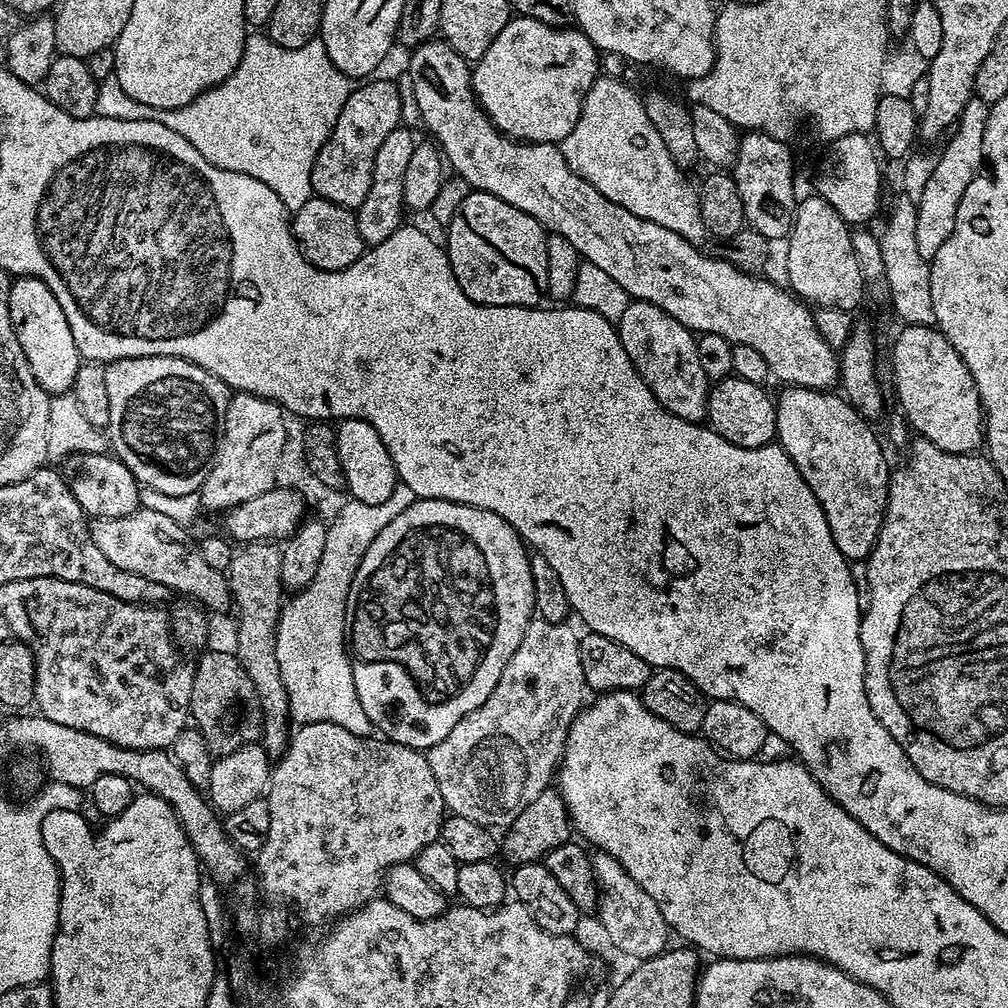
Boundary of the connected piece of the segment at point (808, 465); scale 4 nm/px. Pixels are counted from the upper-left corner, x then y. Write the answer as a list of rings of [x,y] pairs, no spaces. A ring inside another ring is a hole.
[[[791,386],[785,387],[783,391],[780,400],[778,396],[775,401],[776,440],[780,447],[786,450],[786,454],[794,462],[794,466],[798,466],[798,474],[802,474],[802,478],[806,478],[806,486],[810,486],[810,490],[814,490],[814,498],[818,498],[818,502],[822,506],[822,514],[826,514],[826,522],[830,522],[830,534],[834,534],[834,546],[838,546],[838,550],[842,550],[842,554],[850,562],[867,561],[884,521],[884,511],[888,505],[888,481],[890,479],[890,467],[888,468],[887,462],[884,461],[884,452],[880,449],[880,440],[876,437],[875,430],[872,429],[875,427],[864,417],[859,416],[843,395],[836,393],[835,396],[835,391],[819,388],[793,388]]]

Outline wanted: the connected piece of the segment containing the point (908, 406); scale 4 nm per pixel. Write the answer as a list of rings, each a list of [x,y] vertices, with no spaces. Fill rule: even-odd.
[[[924,322],[904,326],[892,344],[892,376],[896,379],[896,396],[904,411],[903,419],[919,439],[934,442],[938,450],[954,454],[975,453],[979,449],[976,447],[984,444],[984,409],[980,406],[974,380],[970,378],[970,370],[966,370],[966,362],[962,362],[958,350],[950,346],[939,328]]]

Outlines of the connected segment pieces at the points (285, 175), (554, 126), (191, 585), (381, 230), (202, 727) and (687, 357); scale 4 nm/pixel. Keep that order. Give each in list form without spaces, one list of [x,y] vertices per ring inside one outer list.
[[[260,34],[260,36],[249,35],[245,39],[242,58],[238,62],[234,74],[230,74],[221,84],[216,84],[213,88],[207,88],[202,94],[198,94],[198,98],[194,98],[181,108],[157,108],[154,112],[150,106],[134,102],[134,98],[130,98],[130,94],[126,94],[126,90],[122,90],[122,86],[118,86],[115,75],[99,81],[99,85],[96,115],[105,116],[106,118],[118,118],[119,120],[150,120],[154,116],[158,122],[170,126],[170,130],[182,134],[182,138],[186,138],[186,142],[190,142],[190,146],[194,146],[194,150],[198,150],[198,154],[202,154],[202,158],[206,158],[206,162],[210,162],[216,168],[234,170],[238,174],[250,174],[250,178],[258,178],[258,182],[266,182],[266,186],[270,186],[270,190],[274,190],[274,194],[278,194],[278,198],[282,198],[282,202],[289,213],[295,214],[299,208],[306,206],[306,202],[311,200],[314,195],[312,190],[312,167],[318,158],[318,150],[322,150],[322,146],[330,138],[330,134],[334,130],[334,124],[338,120],[338,115],[341,114],[342,106],[346,104],[346,98],[349,97],[352,89],[352,80],[351,77],[342,74],[334,66],[334,62],[330,62],[330,58],[326,54],[326,46],[318,38],[306,42],[306,46],[283,48],[275,44],[267,34]]]
[[[513,15],[508,24],[502,26],[502,34],[490,42],[490,50],[486,50],[486,54],[475,61],[472,68],[472,89],[476,101],[499,132],[513,140],[523,140],[529,144],[556,144],[564,140],[570,130],[574,130],[589,83],[601,72],[601,53],[579,27],[551,28],[546,22]]]
[[[137,508],[134,514],[126,514],[126,518],[110,518],[109,520],[91,521],[92,541],[109,562],[114,562],[118,570],[126,570],[130,574],[138,574],[138,578],[150,578],[150,582],[158,582],[173,593],[181,592],[181,597],[191,598],[203,606],[209,613],[224,612],[233,607],[232,591],[228,589],[227,575],[219,567],[202,562],[202,554],[197,541],[188,537],[189,529],[174,522],[174,518],[166,518],[166,514],[158,514],[158,510]]]
[[[401,126],[390,130],[390,135],[384,139],[382,146],[378,146],[378,154],[374,154],[370,190],[366,193],[362,206],[354,210],[358,222],[358,234],[362,234],[365,246],[386,242],[386,238],[390,238],[390,234],[394,234],[394,230],[398,230],[405,223],[406,209],[402,198],[402,181],[417,143],[418,137],[407,126]]]
[[[231,651],[199,653],[192,673],[190,694],[190,720],[202,734],[213,757],[225,756],[247,744],[255,744],[260,738],[260,704],[250,682],[250,674],[242,670],[242,662]]]
[[[632,300],[622,313],[618,323],[620,341],[630,354],[634,370],[650,386],[650,394],[658,398],[665,412],[674,414],[691,424],[701,423],[708,414],[708,393],[710,381],[702,374],[702,365],[698,362],[696,336],[678,318],[658,310],[645,300]]]

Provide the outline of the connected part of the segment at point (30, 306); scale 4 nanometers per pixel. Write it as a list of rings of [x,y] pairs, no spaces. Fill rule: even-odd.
[[[33,276],[13,279],[8,305],[10,322],[16,331],[18,346],[22,346],[22,354],[26,354],[26,362],[30,362],[30,370],[38,386],[42,386],[42,390],[49,394],[69,391],[80,369],[82,357],[78,346],[74,346],[70,322],[66,322],[66,314],[62,314],[58,298],[50,294],[50,286]]]

